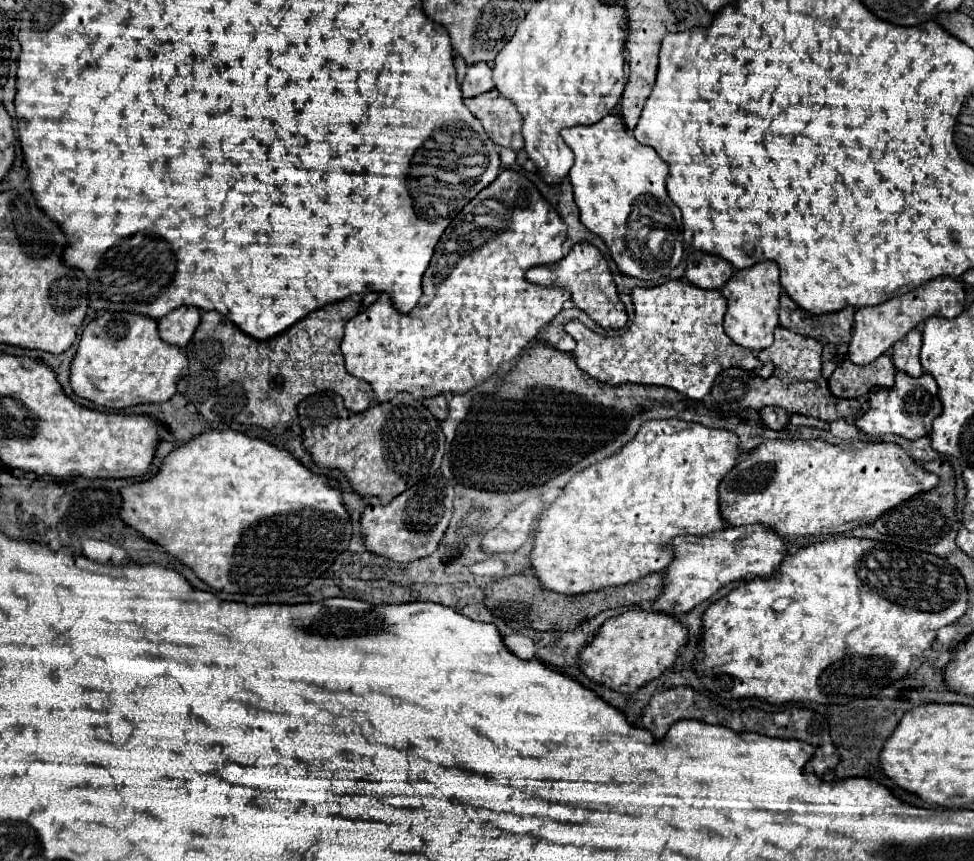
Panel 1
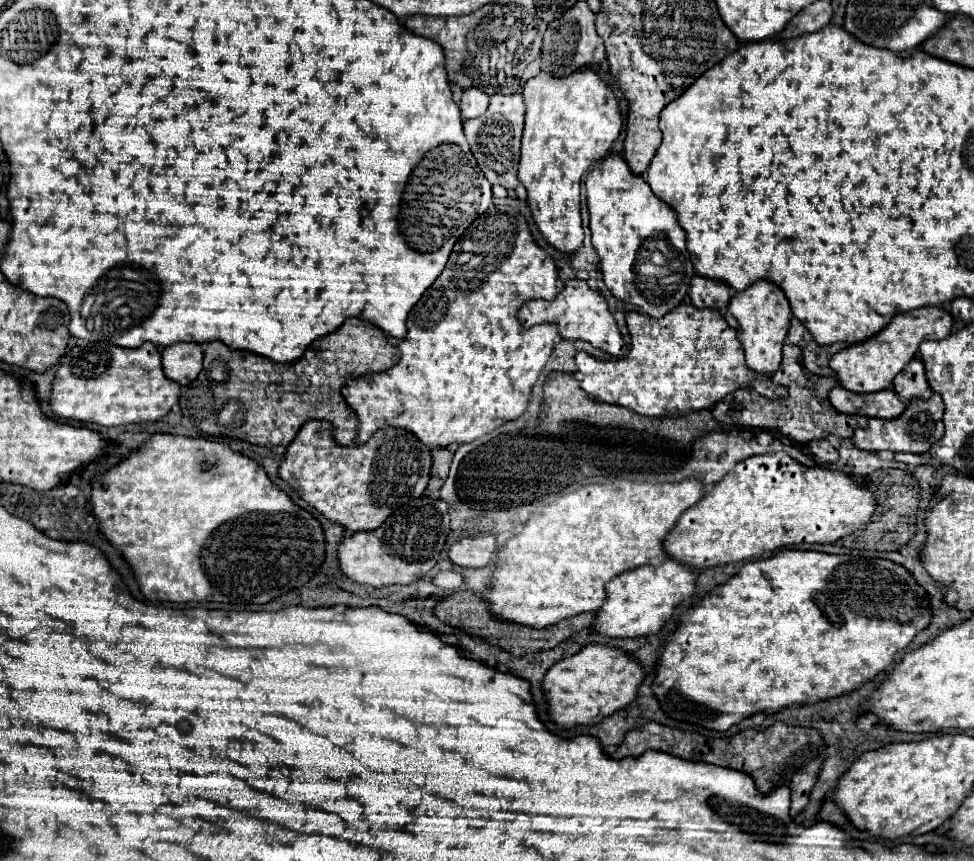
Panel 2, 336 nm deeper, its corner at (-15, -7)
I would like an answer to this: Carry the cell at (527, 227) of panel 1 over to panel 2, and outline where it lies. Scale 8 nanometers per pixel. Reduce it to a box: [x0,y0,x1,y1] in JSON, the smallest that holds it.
[342,212,558,448]

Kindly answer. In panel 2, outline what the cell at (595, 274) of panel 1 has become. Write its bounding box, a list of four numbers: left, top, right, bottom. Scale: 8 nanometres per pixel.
[518,278,626,356]

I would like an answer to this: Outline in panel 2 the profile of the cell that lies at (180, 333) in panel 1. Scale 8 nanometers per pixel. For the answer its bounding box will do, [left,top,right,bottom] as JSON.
[162,342,202,384]

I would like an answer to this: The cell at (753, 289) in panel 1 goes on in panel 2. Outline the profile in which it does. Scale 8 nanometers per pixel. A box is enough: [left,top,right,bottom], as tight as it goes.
[724,280,790,372]

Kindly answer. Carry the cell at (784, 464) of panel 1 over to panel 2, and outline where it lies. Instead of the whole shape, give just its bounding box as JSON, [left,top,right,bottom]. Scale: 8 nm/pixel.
[664,452,876,570]

